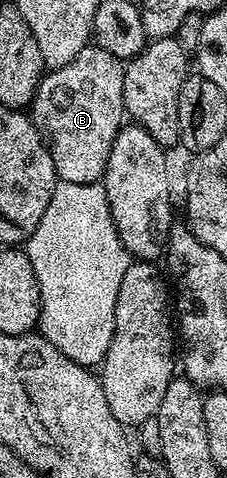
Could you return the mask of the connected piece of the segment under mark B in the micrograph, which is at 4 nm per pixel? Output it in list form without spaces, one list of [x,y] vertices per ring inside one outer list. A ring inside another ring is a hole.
[[[88,45],[71,63],[48,70],[41,78],[29,114],[45,138],[60,182],[96,184],[104,176],[111,147],[125,123],[124,74],[122,58]]]

